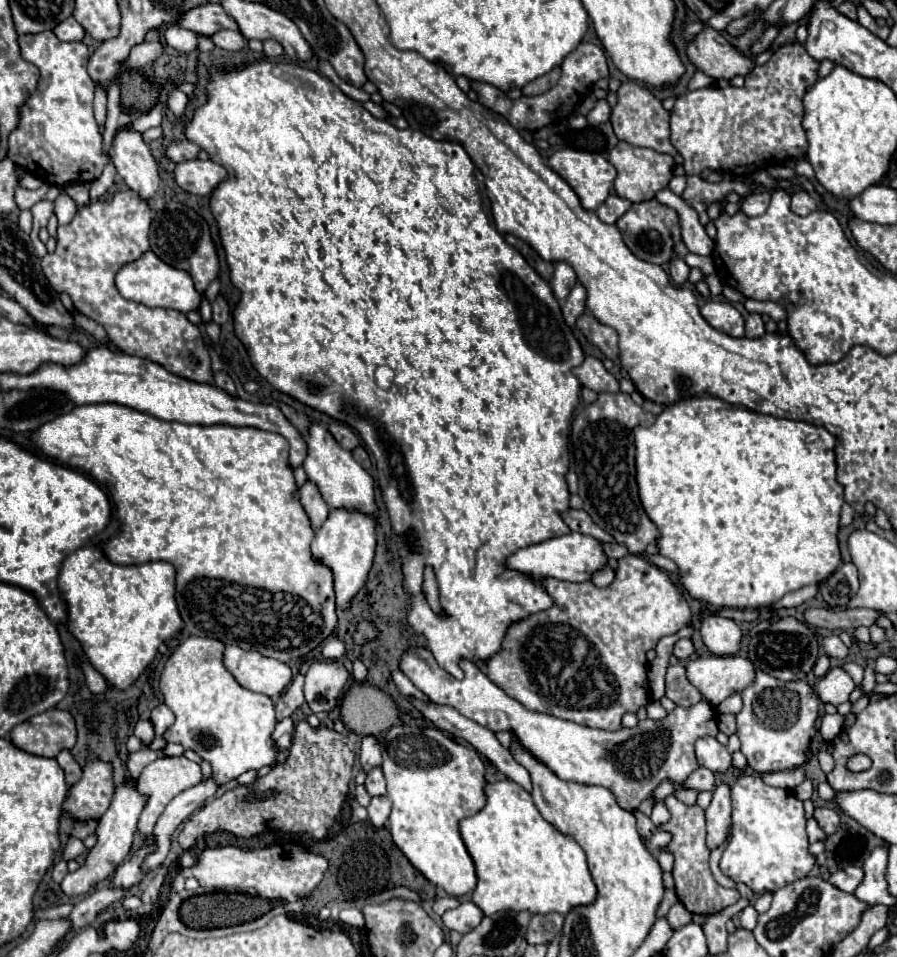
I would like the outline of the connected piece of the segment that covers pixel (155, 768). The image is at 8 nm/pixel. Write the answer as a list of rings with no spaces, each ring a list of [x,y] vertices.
[[[163,757],[163,759],[155,759],[153,763],[149,763],[143,769],[143,773],[139,775],[139,791],[147,795],[147,805],[145,805],[141,819],[139,819],[139,833],[149,835],[151,829],[155,827],[155,821],[163,813],[163,809],[167,807],[167,803],[175,795],[179,795],[183,789],[195,787],[197,783],[201,783],[201,769],[195,761],[189,761],[187,757]]]

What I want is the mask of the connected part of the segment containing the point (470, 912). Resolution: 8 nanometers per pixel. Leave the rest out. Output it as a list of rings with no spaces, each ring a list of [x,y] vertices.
[[[471,901],[461,903],[457,909],[443,913],[443,925],[459,933],[469,933],[481,923],[481,919],[483,919],[483,911]]]

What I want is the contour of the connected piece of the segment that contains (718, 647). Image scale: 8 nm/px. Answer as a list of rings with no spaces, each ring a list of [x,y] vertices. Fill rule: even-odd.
[[[703,611],[701,637],[707,649],[715,655],[735,655],[741,649],[741,627],[733,619],[715,617],[709,611]]]

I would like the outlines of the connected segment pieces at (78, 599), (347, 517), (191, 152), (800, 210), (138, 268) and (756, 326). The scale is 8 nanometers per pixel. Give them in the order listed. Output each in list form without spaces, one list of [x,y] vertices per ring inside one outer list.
[[[99,547],[71,553],[59,573],[59,591],[67,603],[67,629],[81,643],[89,663],[119,691],[129,689],[151,665],[159,645],[183,629],[175,603],[171,563],[123,567],[111,563]]]
[[[331,509],[327,521],[315,533],[315,539],[311,543],[311,553],[315,555],[315,561],[319,561],[331,569],[337,609],[347,611],[351,605],[351,599],[363,589],[363,585],[367,581],[367,573],[373,565],[375,521],[363,513],[353,513],[347,509]]]
[[[187,139],[183,141],[173,141],[167,149],[165,149],[165,157],[175,161],[175,163],[181,163],[181,161],[189,161],[189,159],[195,159],[199,153],[199,147]]]
[[[797,191],[791,195],[791,211],[805,217],[809,213],[813,213],[817,209],[815,201],[811,199],[811,195],[807,191]]]
[[[147,251],[137,261],[123,265],[115,273],[115,287],[123,299],[143,303],[147,307],[165,307],[165,309],[187,313],[187,311],[199,309],[199,303],[201,303],[201,295],[195,291],[191,275],[187,271],[179,271],[165,265],[153,251]]]
[[[751,313],[745,321],[745,335],[749,339],[757,339],[757,337],[763,337],[765,335],[765,323],[761,319],[759,313]]]

